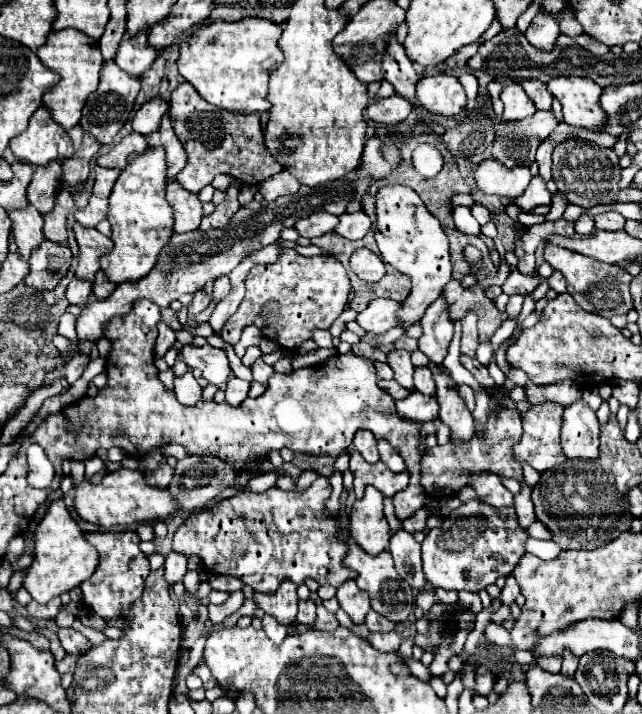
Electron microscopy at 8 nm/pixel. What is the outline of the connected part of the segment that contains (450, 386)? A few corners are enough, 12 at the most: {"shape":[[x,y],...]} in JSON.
{"shape":[[435,362],[427,366],[437,384],[439,420],[451,442],[475,436],[473,416],[457,384]]}

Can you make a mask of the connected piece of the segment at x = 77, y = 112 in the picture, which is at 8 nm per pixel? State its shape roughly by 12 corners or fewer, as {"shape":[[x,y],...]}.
{"shape":[[51,32],[37,56],[59,74],[45,92],[51,118],[71,130],[103,66],[97,40]]}

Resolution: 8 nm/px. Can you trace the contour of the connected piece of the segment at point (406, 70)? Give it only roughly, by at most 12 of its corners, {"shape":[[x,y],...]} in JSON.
{"shape":[[395,38],[383,58],[385,80],[395,94],[417,102],[415,72]]}

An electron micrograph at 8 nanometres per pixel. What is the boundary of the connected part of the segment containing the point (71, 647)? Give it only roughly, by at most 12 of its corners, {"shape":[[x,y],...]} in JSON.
{"shape":[[73,628],[57,636],[67,654],[83,654],[91,642]]}

